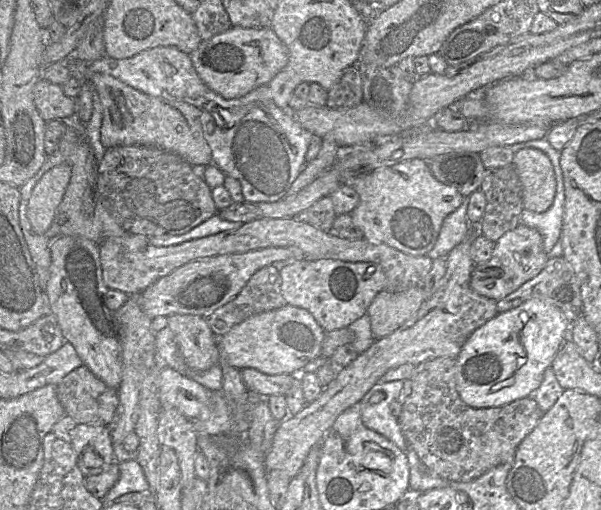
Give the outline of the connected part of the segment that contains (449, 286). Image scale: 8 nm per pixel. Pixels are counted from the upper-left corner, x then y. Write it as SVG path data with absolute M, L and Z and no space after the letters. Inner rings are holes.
M471 238L455 246L446 256L446 272L435 293L426 299L418 311L403 325L391 334L375 340L364 352L358 354L357 358L344 368L337 369L332 382L325 388L312 403L306 403L303 409L294 416L289 416L279 422L272 446L265 458L266 471L280 470L292 479L300 472L305 460L315 445L320 444L323 437L328 433L337 417L349 407L356 405L365 394L378 382L378 380L389 370L403 364L418 364L438 358L457 358L468 337L477 328L498 314L497 301L478 294L470 285L471 274L475 263L471 258Z

